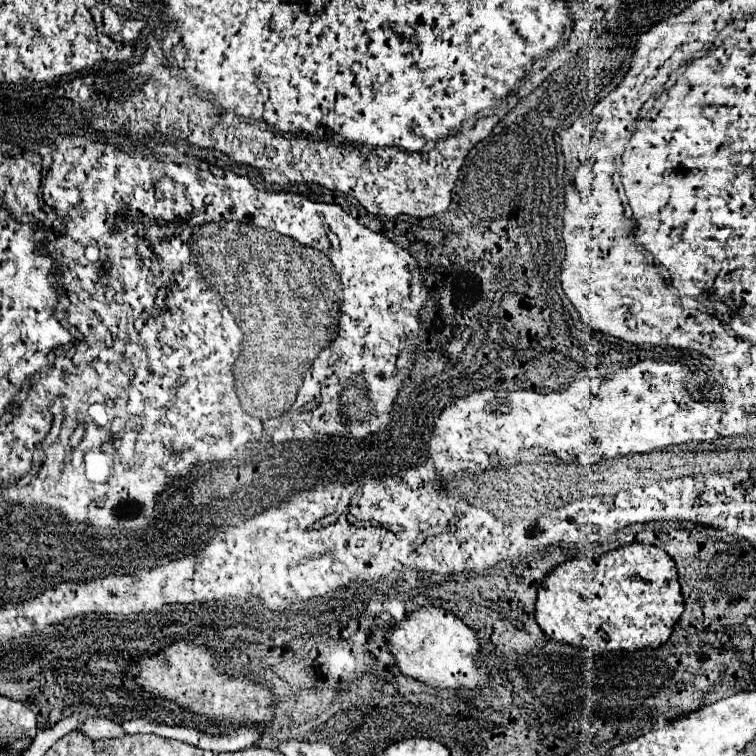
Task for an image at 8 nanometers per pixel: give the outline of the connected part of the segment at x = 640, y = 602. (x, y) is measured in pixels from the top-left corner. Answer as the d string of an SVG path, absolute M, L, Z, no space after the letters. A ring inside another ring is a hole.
M632 544L614 550L598 560L586 556L560 564L538 588L536 622L554 642L568 642L570 646L588 648L596 654L606 652L636 652L646 648L660 648L674 632L684 612L684 598L678 584L674 560L656 546Z

